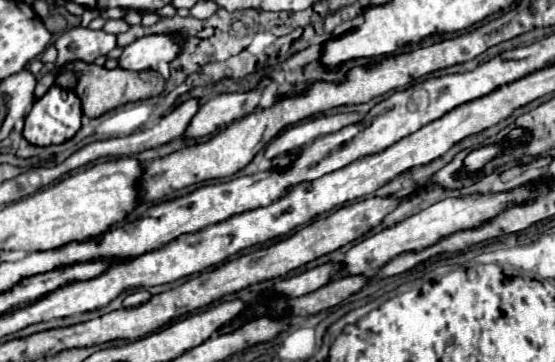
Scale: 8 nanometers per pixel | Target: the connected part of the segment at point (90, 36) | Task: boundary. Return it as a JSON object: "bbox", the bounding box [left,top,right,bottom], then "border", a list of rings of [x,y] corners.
{"bbox":[55,27,117,65],"border":[[[73,27],[63,35],[59,35],[55,47],[59,51],[57,65],[65,65],[73,59],[83,59],[87,63],[93,63],[99,55],[107,55],[111,49],[115,49],[117,39],[115,35],[109,35],[105,31]]]}

